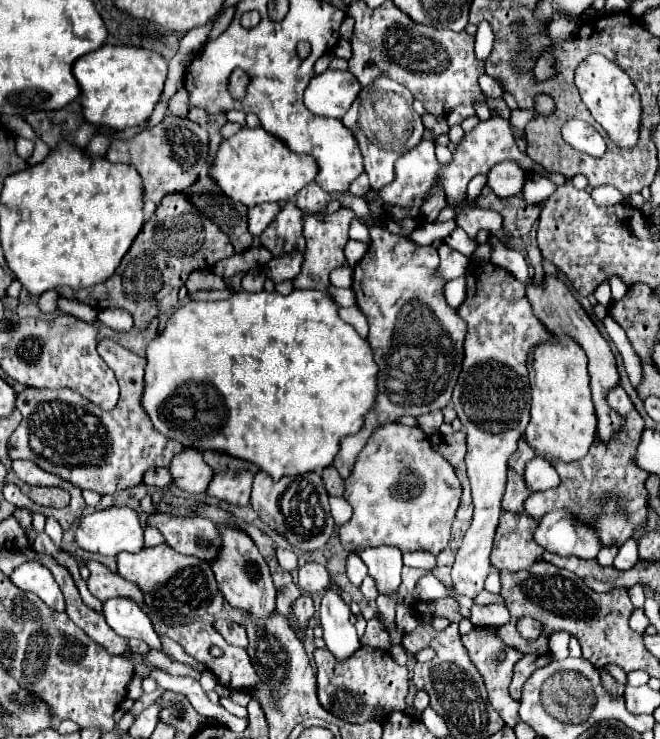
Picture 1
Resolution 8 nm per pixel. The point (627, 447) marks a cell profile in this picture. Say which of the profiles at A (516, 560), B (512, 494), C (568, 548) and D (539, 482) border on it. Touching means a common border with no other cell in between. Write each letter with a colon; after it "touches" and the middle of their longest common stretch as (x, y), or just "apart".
A: touches (531, 517)
B: touches (525, 501)
C: touches (577, 520)
D: touches (557, 474)

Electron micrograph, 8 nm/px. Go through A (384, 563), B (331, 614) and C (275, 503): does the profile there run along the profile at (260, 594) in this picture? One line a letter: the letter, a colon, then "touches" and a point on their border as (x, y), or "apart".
A: apart
B: apart
C: apart

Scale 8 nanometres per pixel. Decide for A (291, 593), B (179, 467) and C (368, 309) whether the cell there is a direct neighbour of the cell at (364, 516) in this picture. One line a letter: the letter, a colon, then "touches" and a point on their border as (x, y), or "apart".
A: apart
B: apart
C: touches (365, 445)

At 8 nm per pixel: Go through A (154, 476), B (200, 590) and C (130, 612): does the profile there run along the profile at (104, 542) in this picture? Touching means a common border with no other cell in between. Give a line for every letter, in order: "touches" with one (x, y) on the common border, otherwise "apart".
A: apart
B: touches (129, 552)
C: apart

